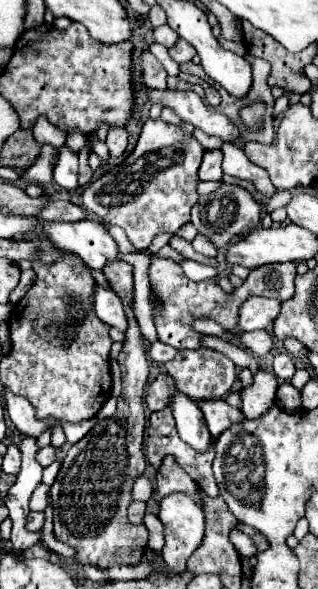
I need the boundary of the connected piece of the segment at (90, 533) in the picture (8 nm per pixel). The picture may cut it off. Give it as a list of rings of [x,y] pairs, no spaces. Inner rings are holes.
[[[115,262],[107,272],[103,272],[109,286],[117,292],[117,296],[123,302],[125,316],[127,316],[127,330],[125,330],[125,340],[123,340],[123,350],[117,358],[121,376],[123,376],[123,392],[117,398],[117,412],[107,418],[97,422],[77,444],[73,444],[61,464],[61,470],[55,478],[55,484],[51,486],[51,498],[53,498],[53,522],[55,522],[55,536],[63,540],[65,544],[75,548],[75,562],[81,566],[97,566],[101,570],[113,568],[113,566],[137,566],[141,564],[147,546],[147,528],[145,526],[133,526],[127,520],[127,508],[131,504],[131,488],[137,476],[143,474],[147,460],[143,454],[143,430],[145,430],[145,410],[143,410],[143,388],[149,376],[149,362],[145,356],[143,348],[143,334],[139,328],[139,322],[133,314],[133,266],[127,262]]]

